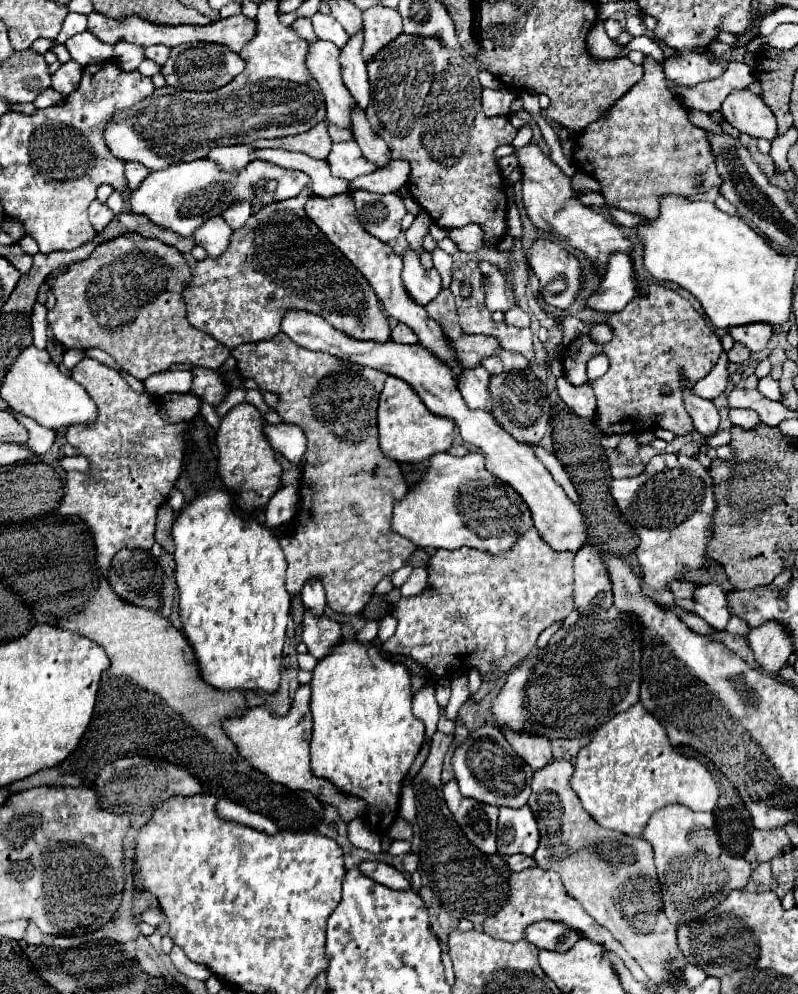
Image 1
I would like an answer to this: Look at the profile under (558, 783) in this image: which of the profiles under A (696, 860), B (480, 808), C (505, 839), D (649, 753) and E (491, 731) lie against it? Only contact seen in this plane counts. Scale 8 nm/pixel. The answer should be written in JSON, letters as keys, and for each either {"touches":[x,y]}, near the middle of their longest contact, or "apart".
{"A":{"touches":[658,882]},"B":"apart","C":{"touches":[537,827]},"D":{"touches":[592,815]},"E":{"touches":[530,787]}}

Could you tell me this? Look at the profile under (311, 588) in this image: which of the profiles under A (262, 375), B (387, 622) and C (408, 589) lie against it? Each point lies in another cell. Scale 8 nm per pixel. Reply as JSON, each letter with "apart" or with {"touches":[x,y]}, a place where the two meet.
{"A":{"touches":[320,582]},"B":"apart","C":"apart"}

